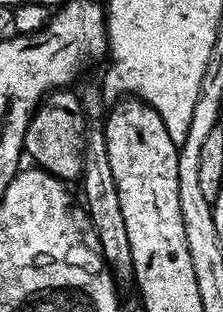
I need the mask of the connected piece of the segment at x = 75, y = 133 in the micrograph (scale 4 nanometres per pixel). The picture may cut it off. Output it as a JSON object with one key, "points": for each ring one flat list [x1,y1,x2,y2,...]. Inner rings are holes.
{"points":[[58,88,48,93,40,101,36,113,30,118,30,126,26,126,24,152,33,165,44,169,50,175,65,182,79,181,84,169,84,151,86,150,86,134,89,118,84,112,84,104,79,95,68,88]]}

